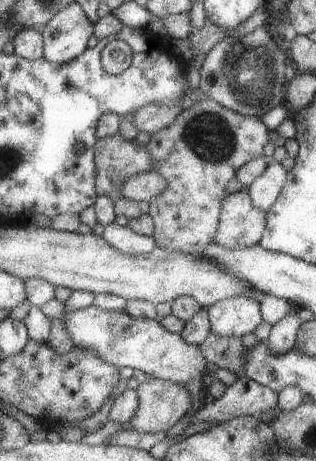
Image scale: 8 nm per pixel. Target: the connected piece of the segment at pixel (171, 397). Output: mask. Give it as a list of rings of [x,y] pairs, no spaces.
[[[151,378],[140,383],[138,408],[130,426],[134,432],[167,432],[186,414],[191,402],[187,386]]]

